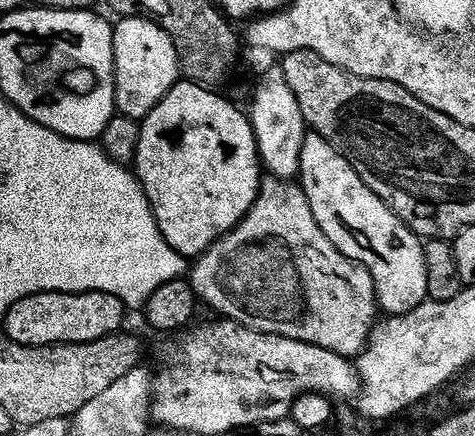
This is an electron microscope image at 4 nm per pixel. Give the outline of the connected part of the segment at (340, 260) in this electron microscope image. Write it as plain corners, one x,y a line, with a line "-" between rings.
267,175
260,180
259,193
255,196
255,201
249,207
247,214
228,233
222,233
205,252
200,253
190,262
189,280
196,298
202,304
204,301
209,308
216,309
219,312
216,314
222,315
228,321
237,321
240,325
248,325
249,328
262,333
276,333
289,339
313,343
317,347
325,347
329,351
340,353
348,359
354,358
363,350
367,337
371,333
371,326
377,320
375,284
369,271
364,265
350,261
344,253
337,251
337,247
333,247
333,243
329,243
325,231
321,231
321,227
317,227
317,219
313,219
313,211
309,207
307,196
303,194
303,190
299,188
298,184
292,183
290,180
280,180
275,176

